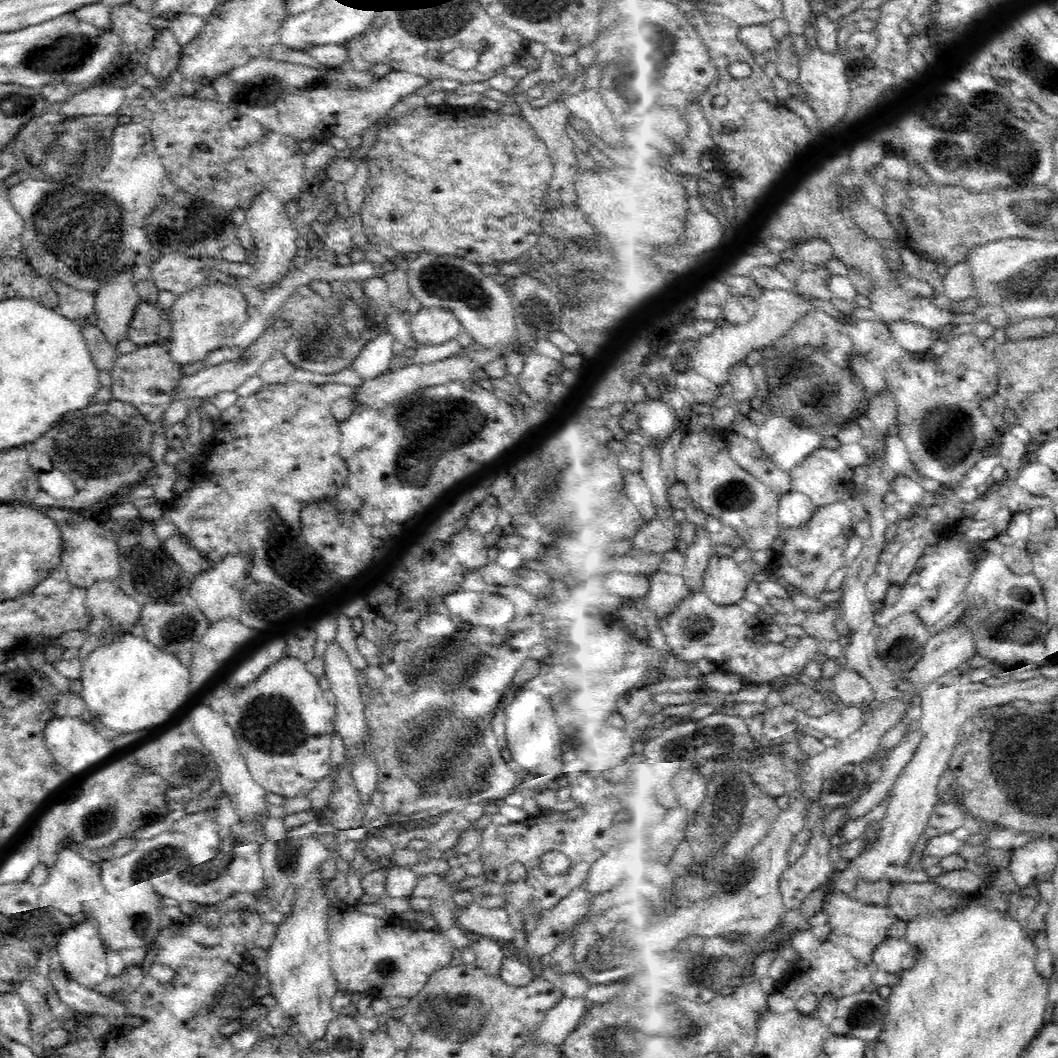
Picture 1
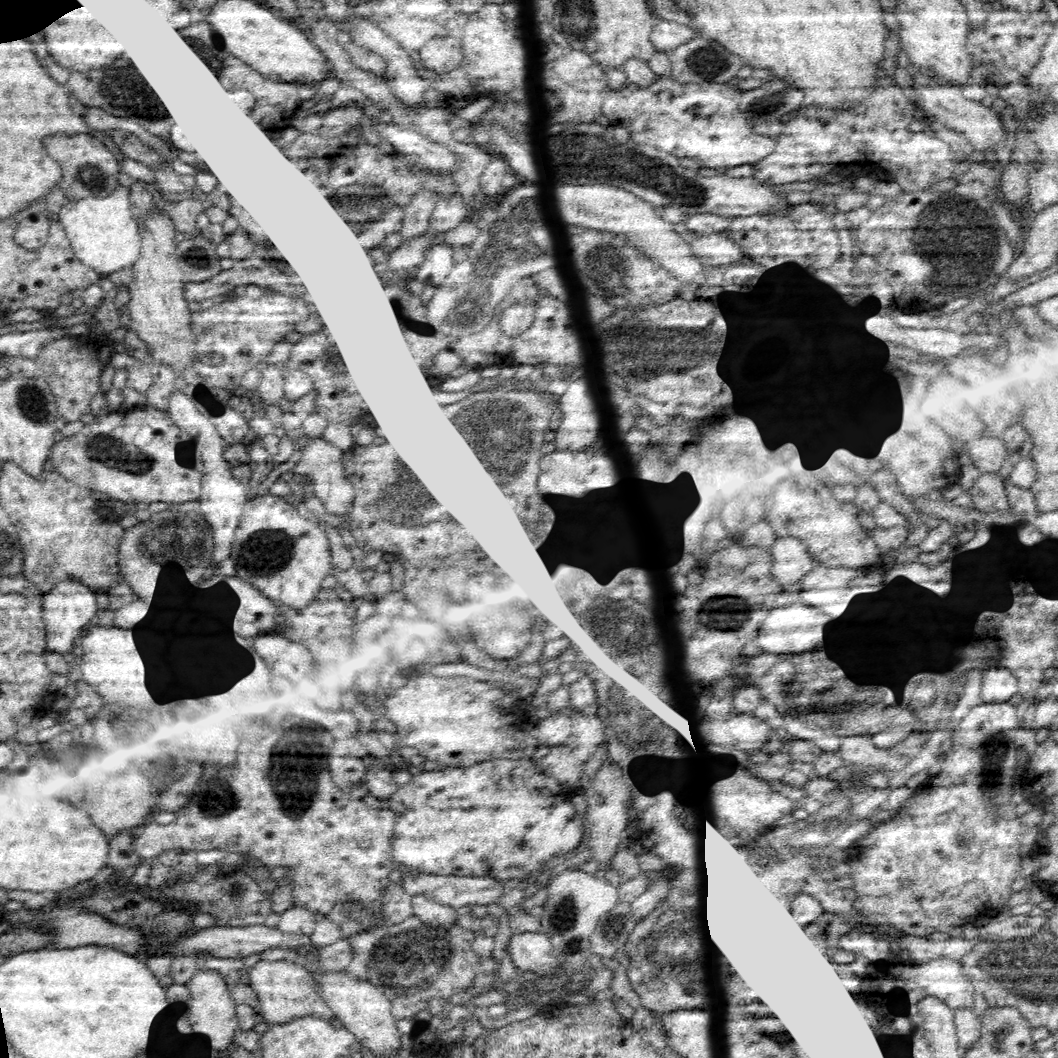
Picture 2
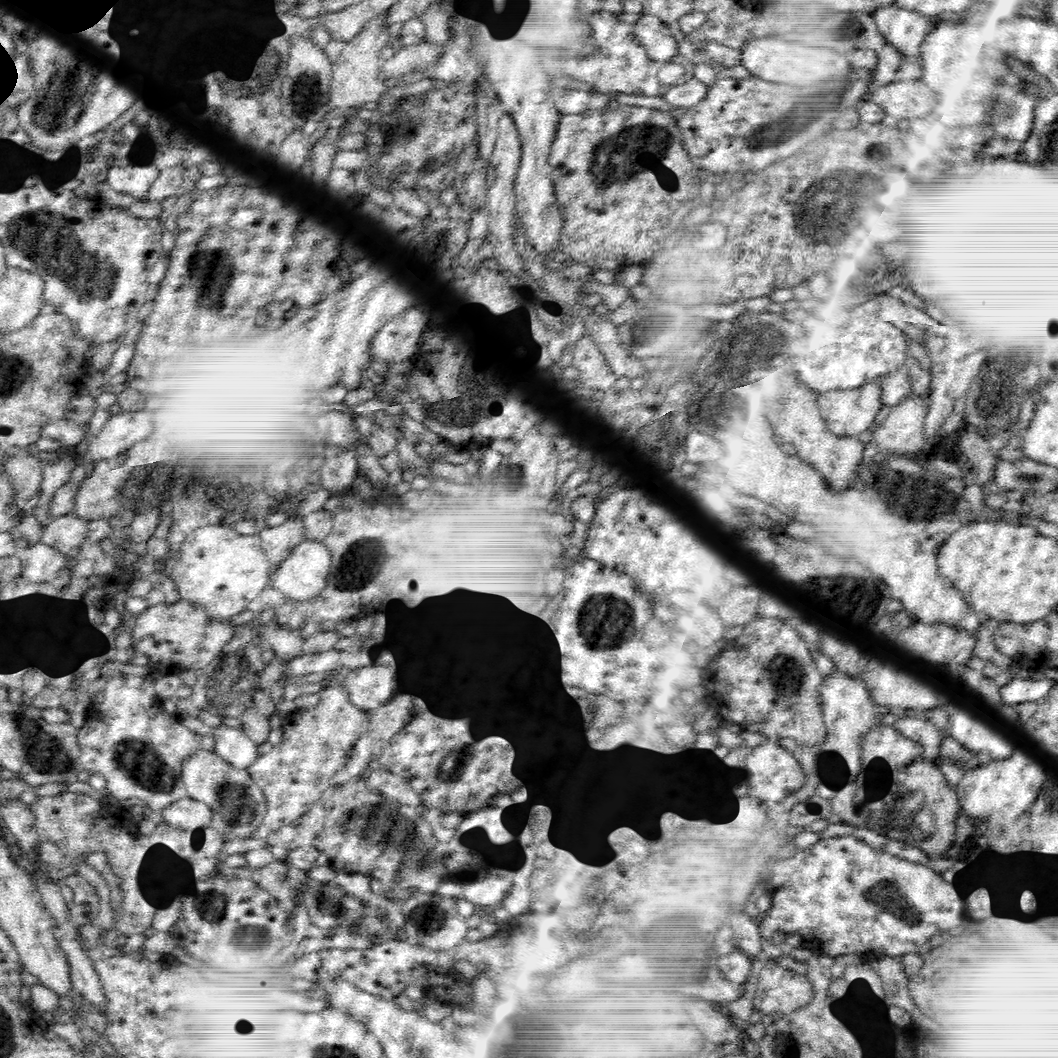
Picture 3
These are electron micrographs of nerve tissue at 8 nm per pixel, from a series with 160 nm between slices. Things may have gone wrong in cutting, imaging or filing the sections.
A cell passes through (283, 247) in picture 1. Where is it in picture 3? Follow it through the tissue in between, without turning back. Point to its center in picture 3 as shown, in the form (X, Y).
(795, 420)

